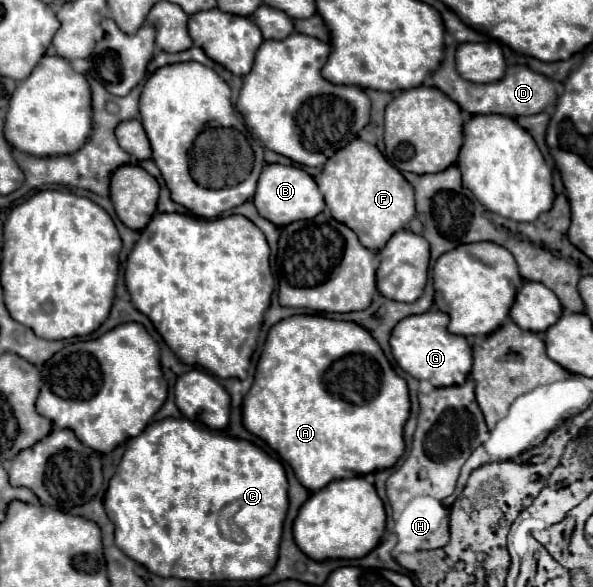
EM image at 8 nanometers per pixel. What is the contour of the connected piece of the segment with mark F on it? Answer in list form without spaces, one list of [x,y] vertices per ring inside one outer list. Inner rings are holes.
[[[360,138],[352,140],[332,158],[328,158],[316,184],[324,196],[332,218],[352,228],[368,250],[384,248],[388,238],[394,232],[406,228],[416,214],[414,190],[408,180],[386,162],[386,158],[374,144],[368,144]]]

